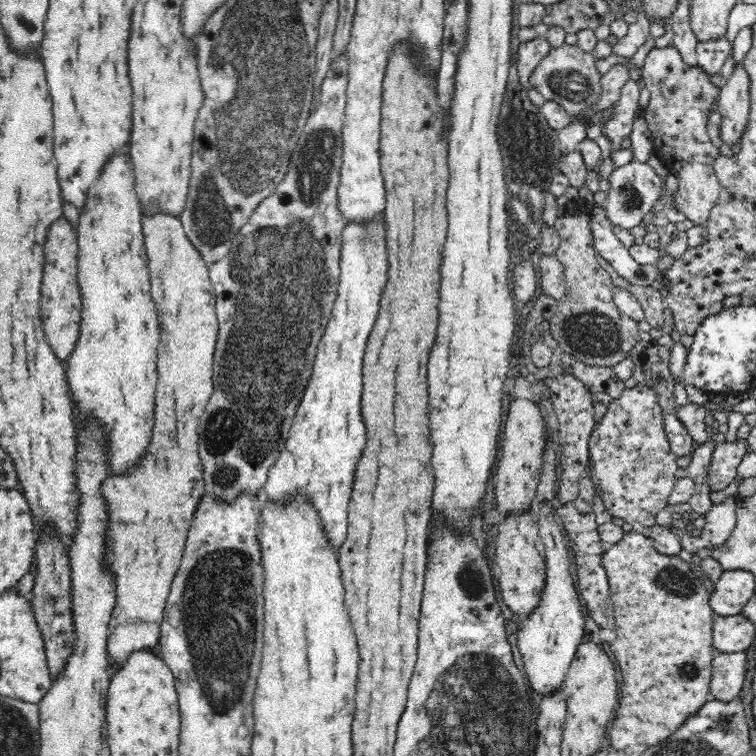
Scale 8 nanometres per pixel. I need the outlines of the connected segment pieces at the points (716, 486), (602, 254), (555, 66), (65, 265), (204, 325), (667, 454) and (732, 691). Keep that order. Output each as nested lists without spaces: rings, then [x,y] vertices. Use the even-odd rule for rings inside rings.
[[[746,439],[716,443],[707,476],[711,492],[724,490],[730,482],[736,480],[738,465],[746,453]]]
[[[594,204],[589,208],[591,218],[591,233],[594,239],[594,248],[603,263],[610,269],[618,273],[622,278],[625,278],[634,286],[650,286],[652,282],[663,278],[655,264],[640,264],[632,258],[626,246],[614,235],[612,231],[613,225],[607,219],[605,210],[602,207]]]
[[[562,44],[559,48],[551,48],[548,56],[536,66],[530,77],[530,88],[540,92],[546,101],[554,101],[563,106],[570,116],[578,116],[588,112],[600,98],[600,72],[596,67],[596,58],[592,53],[579,50],[577,45]]]
[[[62,216],[55,220],[48,230],[44,243],[45,263],[43,279],[41,282],[41,321],[45,332],[46,341],[55,355],[64,363],[80,336],[80,320],[82,312],[81,290],[79,289],[78,276],[78,243],[77,232],[68,220]]]
[[[158,210],[156,214],[152,216],[145,216],[141,214],[144,242],[149,260],[148,266],[151,277],[151,297],[156,305],[159,327],[160,327],[160,342],[157,348],[157,367],[158,367],[158,382],[155,390],[155,412],[154,412],[154,424],[152,427],[152,436],[150,436],[150,442],[148,442],[148,448],[144,452],[144,456],[138,460],[138,464],[120,474],[120,476],[108,476],[101,484],[101,491],[105,500],[108,515],[108,540],[106,540],[105,548],[108,553],[109,570],[113,572],[115,578],[115,590],[116,590],[116,602],[113,608],[111,619],[108,625],[108,636],[107,636],[107,655],[109,662],[113,667],[122,667],[124,662],[128,660],[128,656],[134,651],[140,650],[157,650],[160,640],[160,628],[163,619],[163,612],[168,600],[172,582],[183,556],[185,549],[185,543],[187,542],[188,532],[190,531],[191,524],[195,515],[196,507],[198,506],[200,497],[205,493],[205,482],[203,477],[203,466],[201,458],[199,457],[198,444],[199,444],[199,420],[204,414],[205,408],[207,407],[209,398],[213,393],[213,372],[214,372],[214,361],[213,356],[215,355],[215,344],[218,334],[218,321],[216,318],[216,295],[213,291],[209,279],[209,272],[206,269],[206,262],[202,258],[202,255],[192,246],[191,240],[184,234],[183,224],[181,223],[180,216],[175,214],[169,214],[169,212],[161,212]]]
[[[636,384],[631,389],[625,388],[619,397],[611,399],[608,410],[602,417],[602,420],[595,422],[594,430],[589,438],[589,473],[590,478],[595,484],[595,490],[603,500],[607,511],[616,518],[622,518],[628,524],[632,524],[633,531],[638,532],[640,535],[651,537],[654,525],[657,524],[656,517],[659,510],[666,508],[669,505],[668,498],[674,488],[677,476],[677,470],[679,469],[676,465],[677,456],[672,452],[669,440],[667,439],[664,427],[663,427],[663,412],[659,405],[655,390],[650,388],[648,385]]]
[[[718,652],[712,666],[714,666],[714,672],[712,672],[710,694],[716,700],[724,702],[734,700],[739,696],[744,676],[746,676],[746,653]]]

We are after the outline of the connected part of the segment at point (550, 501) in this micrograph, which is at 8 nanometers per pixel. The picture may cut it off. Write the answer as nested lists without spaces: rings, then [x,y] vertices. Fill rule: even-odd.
[[[550,436],[543,450],[543,465],[540,471],[537,486],[537,500],[535,503],[537,523],[539,524],[540,537],[546,546],[546,580],[544,591],[541,593],[540,606],[522,620],[518,620],[517,645],[522,655],[525,674],[529,680],[528,688],[536,694],[546,696],[554,690],[561,690],[568,668],[572,665],[582,637],[584,636],[584,616],[582,606],[578,600],[578,592],[574,587],[574,578],[570,573],[570,560],[566,552],[566,542],[562,530],[552,518],[552,506],[557,506],[556,496],[556,452],[552,448]],[[542,496],[542,500],[538,497]]]

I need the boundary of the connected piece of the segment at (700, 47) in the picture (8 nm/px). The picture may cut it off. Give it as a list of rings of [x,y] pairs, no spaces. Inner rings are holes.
[[[725,36],[712,41],[698,41],[696,53],[698,56],[698,66],[714,75],[721,72],[726,59],[732,56],[733,44]]]

